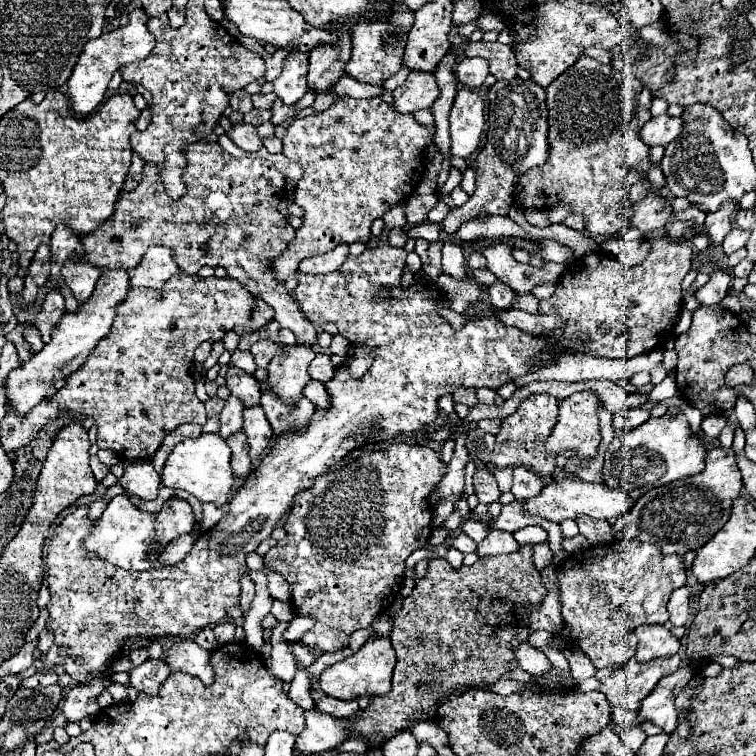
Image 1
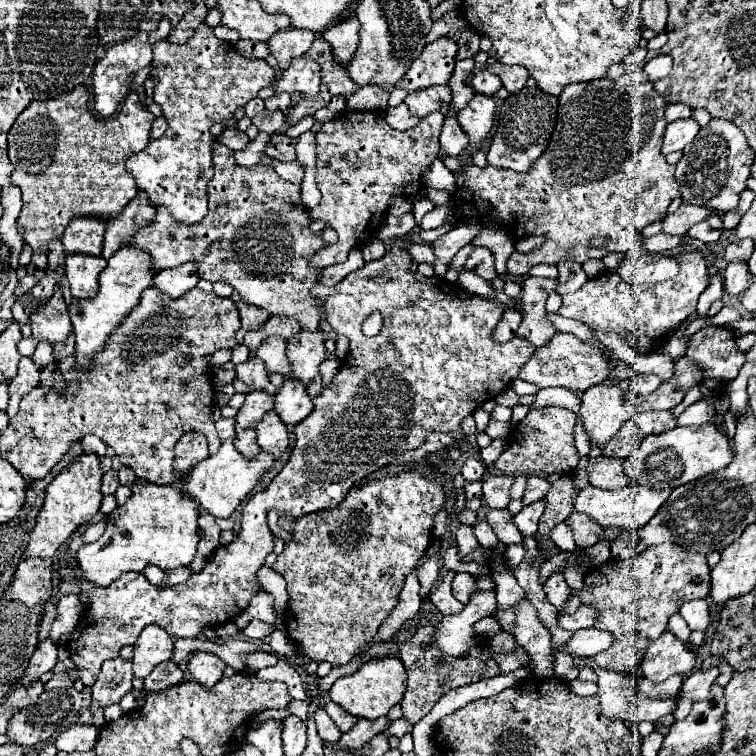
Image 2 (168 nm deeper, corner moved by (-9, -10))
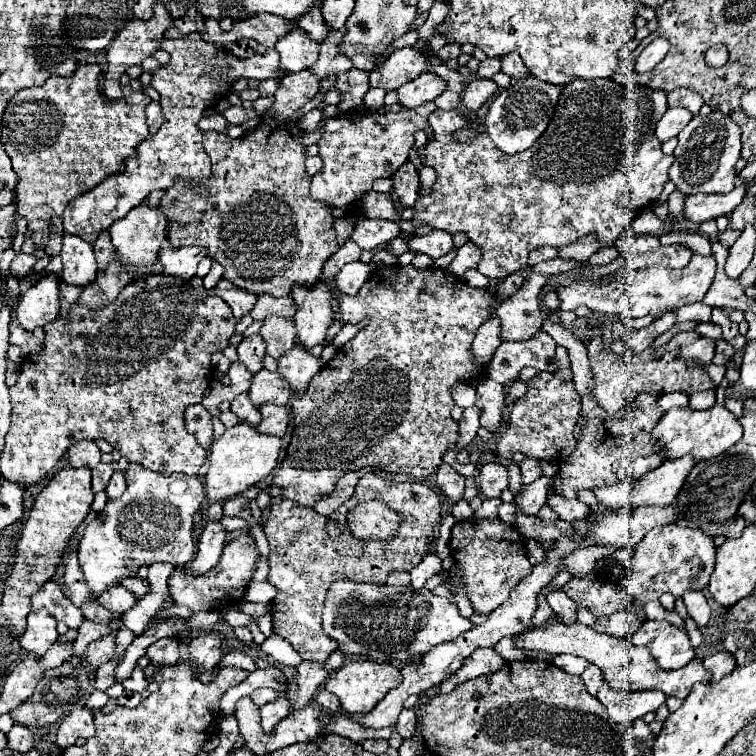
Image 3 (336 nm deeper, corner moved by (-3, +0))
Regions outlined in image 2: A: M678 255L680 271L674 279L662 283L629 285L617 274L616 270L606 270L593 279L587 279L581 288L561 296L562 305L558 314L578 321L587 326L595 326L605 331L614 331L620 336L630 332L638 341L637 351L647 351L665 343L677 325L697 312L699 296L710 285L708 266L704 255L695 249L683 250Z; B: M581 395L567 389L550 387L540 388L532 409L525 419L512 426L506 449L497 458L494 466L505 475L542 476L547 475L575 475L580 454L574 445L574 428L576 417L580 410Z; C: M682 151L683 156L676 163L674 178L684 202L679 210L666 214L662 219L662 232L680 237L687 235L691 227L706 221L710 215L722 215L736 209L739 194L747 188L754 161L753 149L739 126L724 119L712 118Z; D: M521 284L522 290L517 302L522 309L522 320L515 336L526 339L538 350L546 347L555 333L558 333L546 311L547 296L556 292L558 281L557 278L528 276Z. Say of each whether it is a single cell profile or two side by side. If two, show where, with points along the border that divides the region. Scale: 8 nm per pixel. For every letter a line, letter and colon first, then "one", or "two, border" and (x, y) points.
A: one
B: two, border (532, 408), (558, 405), (570, 409), (576, 415)
C: two, border (684, 202), (711, 207), (716, 212)
D: one

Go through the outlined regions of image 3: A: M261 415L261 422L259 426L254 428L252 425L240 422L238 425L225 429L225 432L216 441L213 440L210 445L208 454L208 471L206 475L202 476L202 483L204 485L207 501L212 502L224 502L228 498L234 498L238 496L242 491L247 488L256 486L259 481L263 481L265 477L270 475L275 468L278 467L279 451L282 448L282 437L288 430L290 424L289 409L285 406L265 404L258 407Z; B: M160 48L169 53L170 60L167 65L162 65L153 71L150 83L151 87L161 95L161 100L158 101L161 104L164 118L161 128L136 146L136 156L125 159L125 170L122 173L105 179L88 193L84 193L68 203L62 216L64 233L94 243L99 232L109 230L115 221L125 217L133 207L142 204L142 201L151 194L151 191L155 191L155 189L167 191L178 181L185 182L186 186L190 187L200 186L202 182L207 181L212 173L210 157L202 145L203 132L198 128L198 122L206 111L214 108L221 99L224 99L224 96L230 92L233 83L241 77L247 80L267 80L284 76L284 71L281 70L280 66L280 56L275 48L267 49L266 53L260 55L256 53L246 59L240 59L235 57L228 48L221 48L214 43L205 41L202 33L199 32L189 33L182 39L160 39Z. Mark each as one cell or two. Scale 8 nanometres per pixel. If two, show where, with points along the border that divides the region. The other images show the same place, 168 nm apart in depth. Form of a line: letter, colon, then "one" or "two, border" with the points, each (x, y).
A: two, border (255, 430), (274, 434), (281, 438)
B: one

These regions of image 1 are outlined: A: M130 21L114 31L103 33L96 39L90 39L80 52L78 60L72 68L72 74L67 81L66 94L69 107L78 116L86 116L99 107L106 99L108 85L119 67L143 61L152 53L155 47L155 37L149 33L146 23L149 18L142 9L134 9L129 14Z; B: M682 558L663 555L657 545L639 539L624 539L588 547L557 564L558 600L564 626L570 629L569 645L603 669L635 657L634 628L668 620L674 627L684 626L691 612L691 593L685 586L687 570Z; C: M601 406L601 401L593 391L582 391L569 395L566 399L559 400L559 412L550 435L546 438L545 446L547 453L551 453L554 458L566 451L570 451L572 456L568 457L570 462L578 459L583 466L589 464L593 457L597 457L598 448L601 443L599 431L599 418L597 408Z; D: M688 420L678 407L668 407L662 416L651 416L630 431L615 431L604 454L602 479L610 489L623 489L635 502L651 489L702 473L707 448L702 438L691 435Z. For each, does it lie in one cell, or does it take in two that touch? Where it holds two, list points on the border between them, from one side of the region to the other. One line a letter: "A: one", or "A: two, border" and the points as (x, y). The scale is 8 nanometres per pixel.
A: one
B: two, border (684, 586), (680, 585), (668, 597), (666, 609), (669, 619)
C: one
D: one

